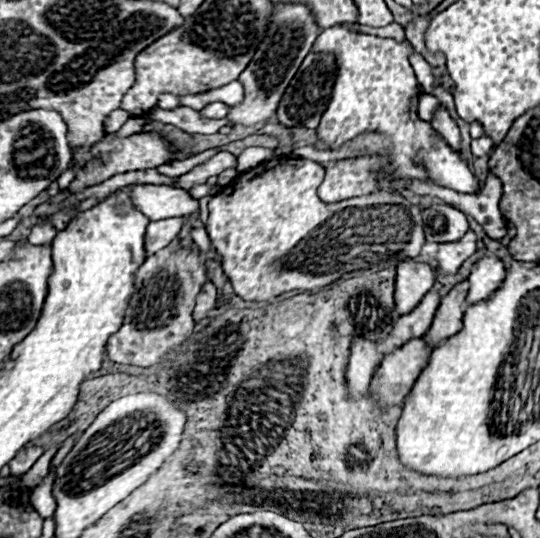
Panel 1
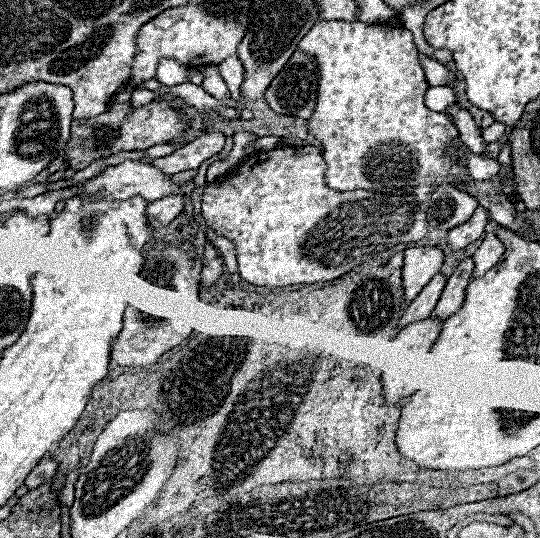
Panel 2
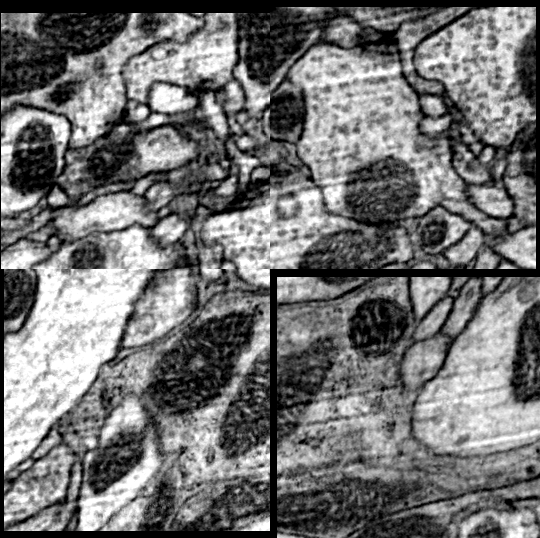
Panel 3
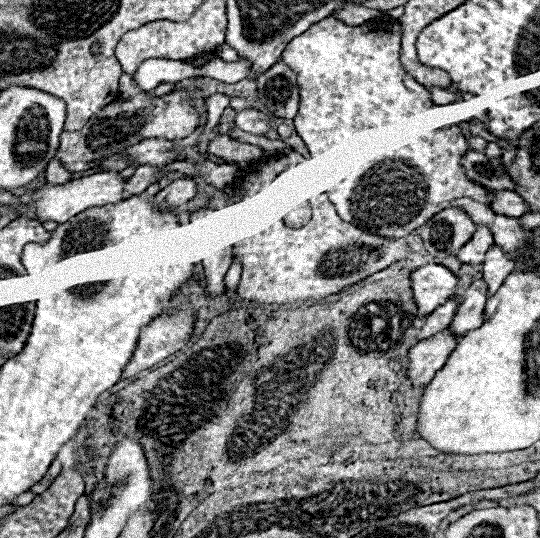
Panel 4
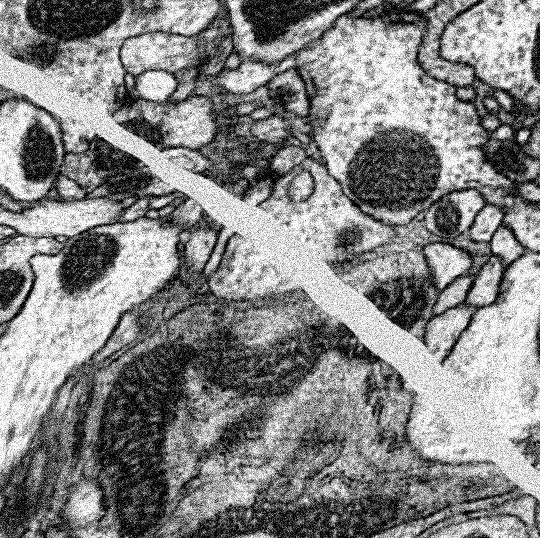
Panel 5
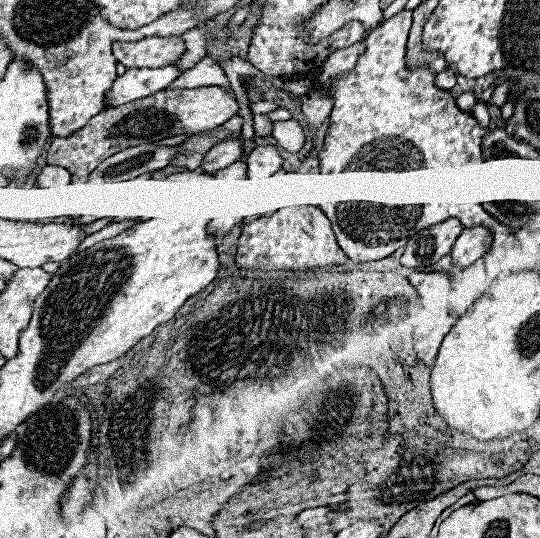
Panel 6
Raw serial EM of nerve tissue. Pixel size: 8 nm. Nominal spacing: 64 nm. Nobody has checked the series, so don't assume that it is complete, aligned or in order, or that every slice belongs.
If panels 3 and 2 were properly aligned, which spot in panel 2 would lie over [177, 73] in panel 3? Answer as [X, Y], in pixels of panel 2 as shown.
[181, 45]

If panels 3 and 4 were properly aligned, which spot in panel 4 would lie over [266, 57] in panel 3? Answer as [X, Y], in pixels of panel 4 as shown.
[260, 27]

